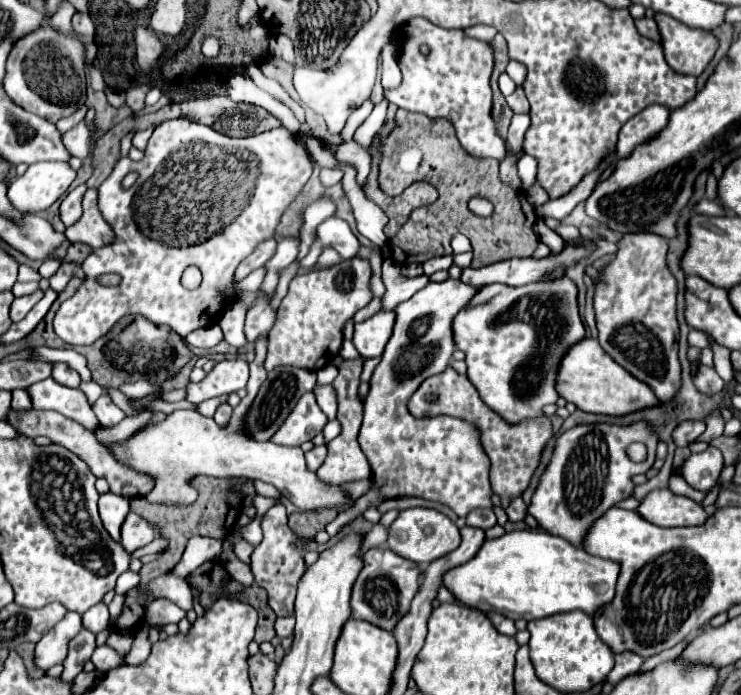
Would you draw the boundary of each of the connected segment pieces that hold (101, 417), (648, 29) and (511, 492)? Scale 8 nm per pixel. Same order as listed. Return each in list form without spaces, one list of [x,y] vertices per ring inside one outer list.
[[[104,393],[104,395],[94,403],[92,409],[94,409],[94,413],[96,413],[100,425],[106,425],[106,427],[118,425],[118,423],[126,417],[124,411],[122,411],[118,405],[114,405],[114,401],[110,399],[108,393]]]
[[[648,17],[636,19],[636,29],[638,29],[640,35],[644,35],[644,37],[656,41],[656,43],[660,43],[660,31],[658,31],[658,25],[656,25],[654,19],[648,19]]]
[[[446,367],[442,373],[428,377],[418,387],[418,391],[410,397],[408,411],[414,417],[436,417],[436,415],[458,417],[472,423],[478,429],[482,449],[490,459],[490,485],[492,485],[492,491],[500,497],[502,509],[510,505],[512,497],[520,497],[528,489],[530,479],[536,467],[540,465],[542,451],[546,443],[554,437],[552,423],[548,417],[526,419],[524,423],[518,423],[518,425],[508,425],[506,421],[502,421],[492,409],[488,409],[480,401],[478,391],[468,381],[468,377],[456,373],[452,367]]]

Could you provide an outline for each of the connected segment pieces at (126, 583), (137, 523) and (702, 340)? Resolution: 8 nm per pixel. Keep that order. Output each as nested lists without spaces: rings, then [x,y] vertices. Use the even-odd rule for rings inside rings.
[[[126,571],[126,573],[122,573],[122,575],[118,577],[116,593],[126,593],[126,591],[130,591],[132,587],[136,587],[138,583],[140,583],[138,573],[134,573],[134,571]]]
[[[130,511],[128,517],[124,519],[124,525],[122,525],[122,539],[120,539],[120,543],[122,543],[122,547],[128,553],[132,553],[132,551],[148,545],[150,541],[154,541],[156,535],[158,533],[154,531],[154,527],[146,519],[142,519],[140,515]]]
[[[690,329],[690,333],[688,333],[688,345],[702,349],[702,347],[708,347],[708,339],[698,329]]]

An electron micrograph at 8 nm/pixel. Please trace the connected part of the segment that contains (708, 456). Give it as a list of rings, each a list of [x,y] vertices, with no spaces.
[[[710,445],[704,453],[690,455],[680,471],[688,485],[692,485],[698,491],[710,493],[718,485],[718,477],[722,469],[724,469],[722,453]]]

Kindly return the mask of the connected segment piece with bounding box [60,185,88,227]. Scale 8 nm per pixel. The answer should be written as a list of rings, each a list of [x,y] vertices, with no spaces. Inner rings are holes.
[[[78,185],[74,191],[70,191],[64,197],[64,201],[60,205],[60,217],[62,217],[62,223],[66,227],[80,219],[80,215],[82,215],[82,197],[84,197],[86,189],[88,189],[86,185]]]

